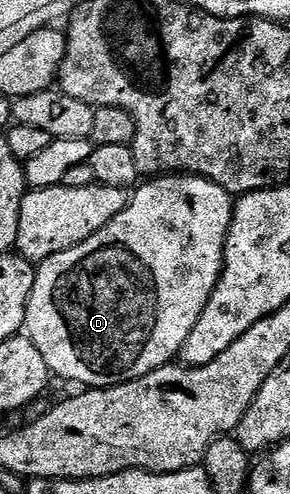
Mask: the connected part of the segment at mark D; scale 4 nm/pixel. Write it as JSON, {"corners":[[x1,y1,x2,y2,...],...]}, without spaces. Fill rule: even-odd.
{"corners":[[172,174,148,179,140,183,134,189,131,204,109,222,93,238,65,250,61,254,53,254,53,258,43,261,38,265,35,281,33,282,33,294,29,298,27,307,26,335,41,350,41,358,45,358,48,373,60,376,63,380,72,380,75,384,83,384,87,388,108,388,114,384,124,384,130,380,141,378,153,370,170,364,182,353,185,338,197,326,213,290,217,286,219,276,223,272,223,251,227,245,227,236,231,232,231,214,233,211,233,197,221,186,204,176,190,174]]}

